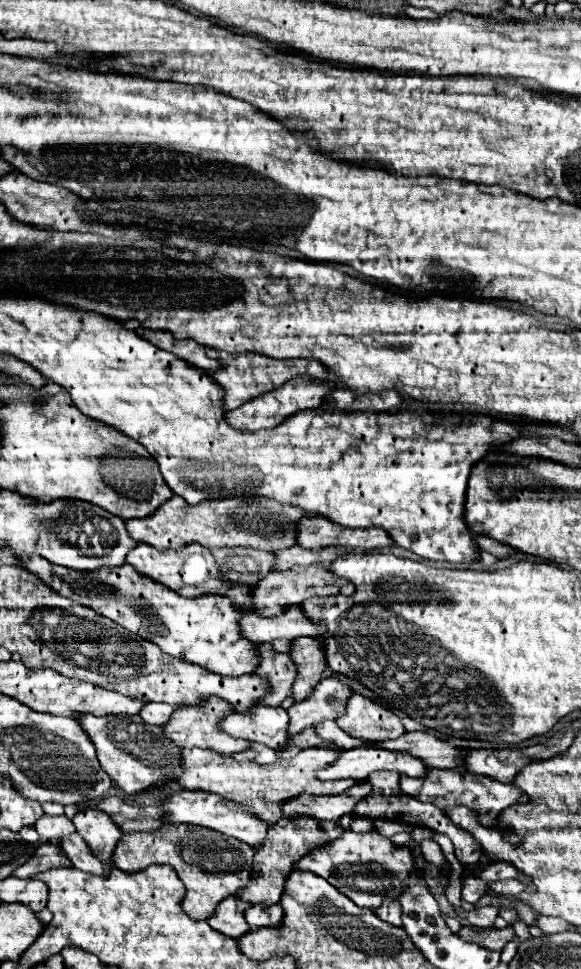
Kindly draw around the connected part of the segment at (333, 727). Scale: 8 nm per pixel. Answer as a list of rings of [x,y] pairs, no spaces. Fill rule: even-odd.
[[[334,720],[316,724],[314,728],[316,728],[316,732],[318,732],[326,742],[336,744],[336,746],[342,746],[342,748],[354,748],[356,744],[366,744],[366,742],[362,742],[362,740],[356,740],[356,738],[344,734],[344,732],[338,728],[338,724],[336,724]]]

